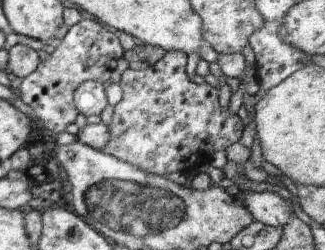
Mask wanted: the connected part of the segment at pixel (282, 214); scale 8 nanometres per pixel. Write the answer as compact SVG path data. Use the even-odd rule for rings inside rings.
M272 192L242 193L240 202L251 212L255 221L264 225L282 227L289 221L294 212L278 194Z

